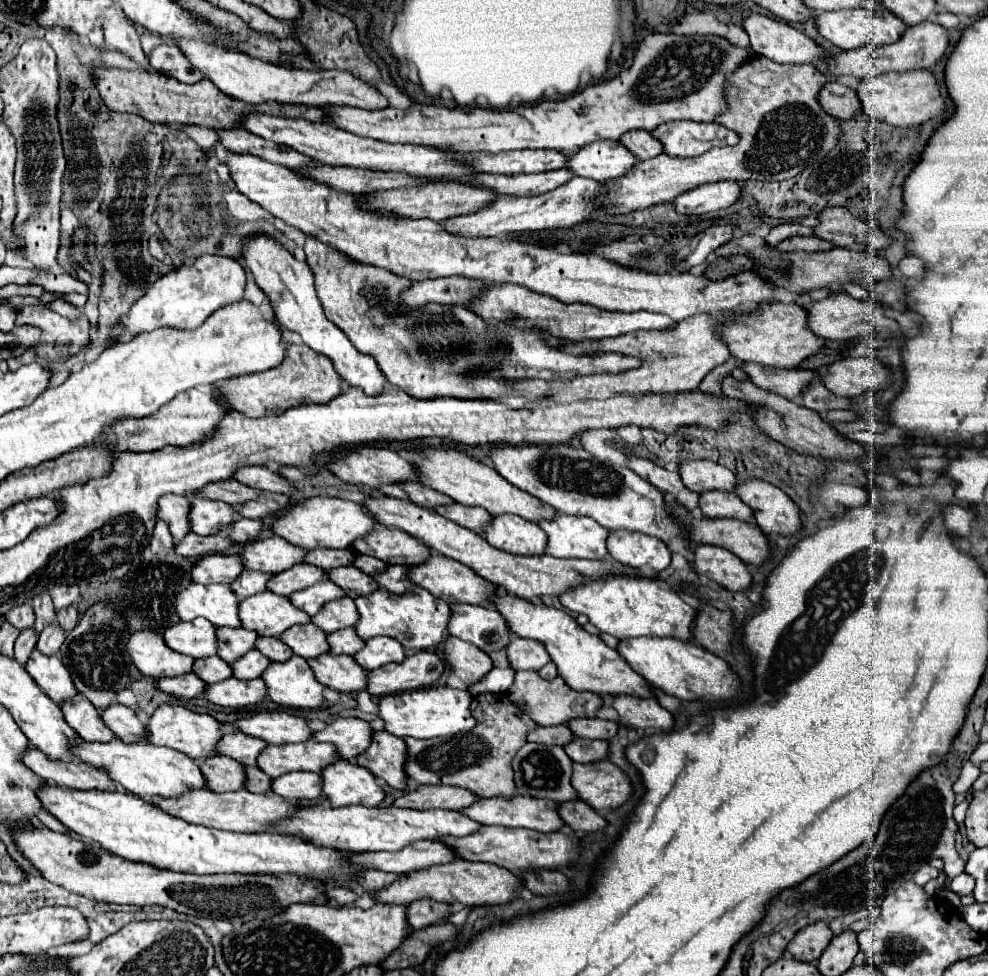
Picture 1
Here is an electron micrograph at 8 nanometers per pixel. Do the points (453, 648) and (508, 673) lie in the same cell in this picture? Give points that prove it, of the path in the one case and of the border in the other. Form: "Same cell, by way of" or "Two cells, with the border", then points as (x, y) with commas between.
Two cells, with the border (467, 685), (475, 684), (476, 682), (481, 681), (481, 679), (485, 677), (485, 675), (487, 674), (487, 671), (493, 670), (493, 667)

